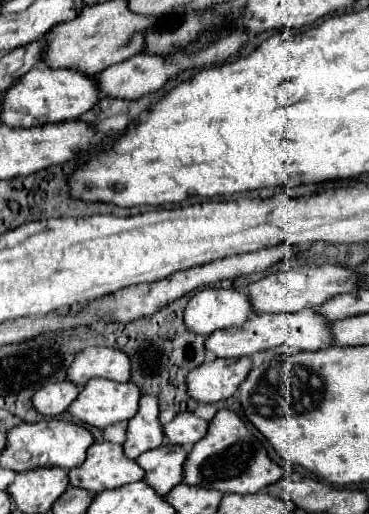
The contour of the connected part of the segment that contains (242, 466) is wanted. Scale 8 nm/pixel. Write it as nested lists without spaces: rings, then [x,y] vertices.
[[[222,408],[210,420],[206,436],[190,450],[184,464],[182,484],[218,490],[222,494],[254,494],[266,490],[268,484],[274,484],[282,476],[284,468],[268,458],[264,446],[252,436],[244,422],[234,412]]]

